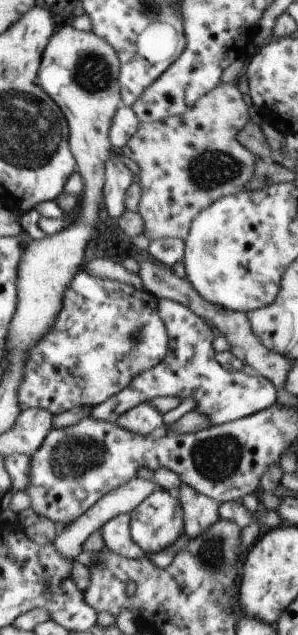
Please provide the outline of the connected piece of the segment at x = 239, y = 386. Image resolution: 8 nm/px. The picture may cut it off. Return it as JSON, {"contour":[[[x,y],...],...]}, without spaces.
{"contour":[[[160,298],[157,308],[168,331],[166,357],[156,367],[138,373],[126,389],[94,406],[90,417],[116,422],[138,404],[162,396],[178,397],[181,400],[192,398],[196,402],[195,410],[200,415],[204,415],[212,425],[220,425],[254,415],[277,403],[277,389],[269,379],[260,374],[250,376],[242,371],[228,371],[218,363],[214,358],[217,351],[212,347],[212,341],[218,334],[209,322],[194,315],[188,307],[169,299]]]}

